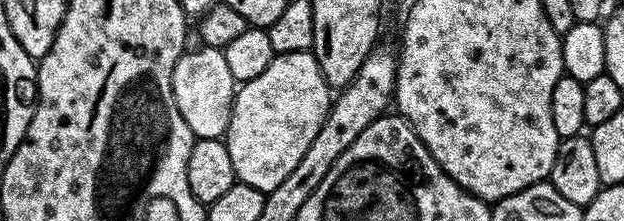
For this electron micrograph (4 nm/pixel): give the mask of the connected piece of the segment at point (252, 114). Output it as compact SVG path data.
M303 50L302 52L290 52L289 54L277 54L266 68L266 72L261 72L259 76L254 76L254 80L243 83L243 85L237 89L236 98L232 102L232 115L230 116L230 124L228 125L226 135L230 160L234 164L234 172L236 173L237 179L255 190L267 192L278 188L278 184L282 184L282 180L286 180L286 176L290 176L290 172L294 172L298 160L302 160L302 155L306 153L306 148L310 148L310 143L314 140L314 136L318 136L318 128L322 128L322 124L328 115L328 107L330 105L330 94L328 98L328 93L330 93L330 87L318 68L318 60L307 50Z

